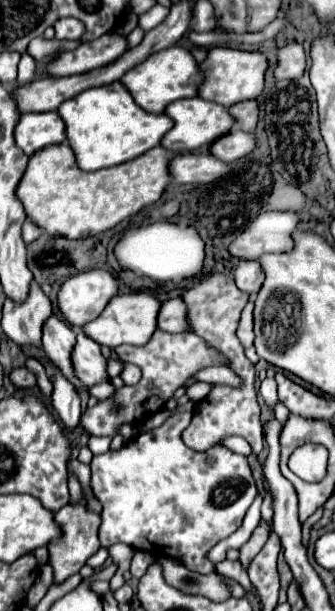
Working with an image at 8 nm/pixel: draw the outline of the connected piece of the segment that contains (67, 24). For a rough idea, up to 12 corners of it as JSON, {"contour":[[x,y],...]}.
{"contour":[[72,17],[54,23],[58,39],[80,39],[84,25]]}

